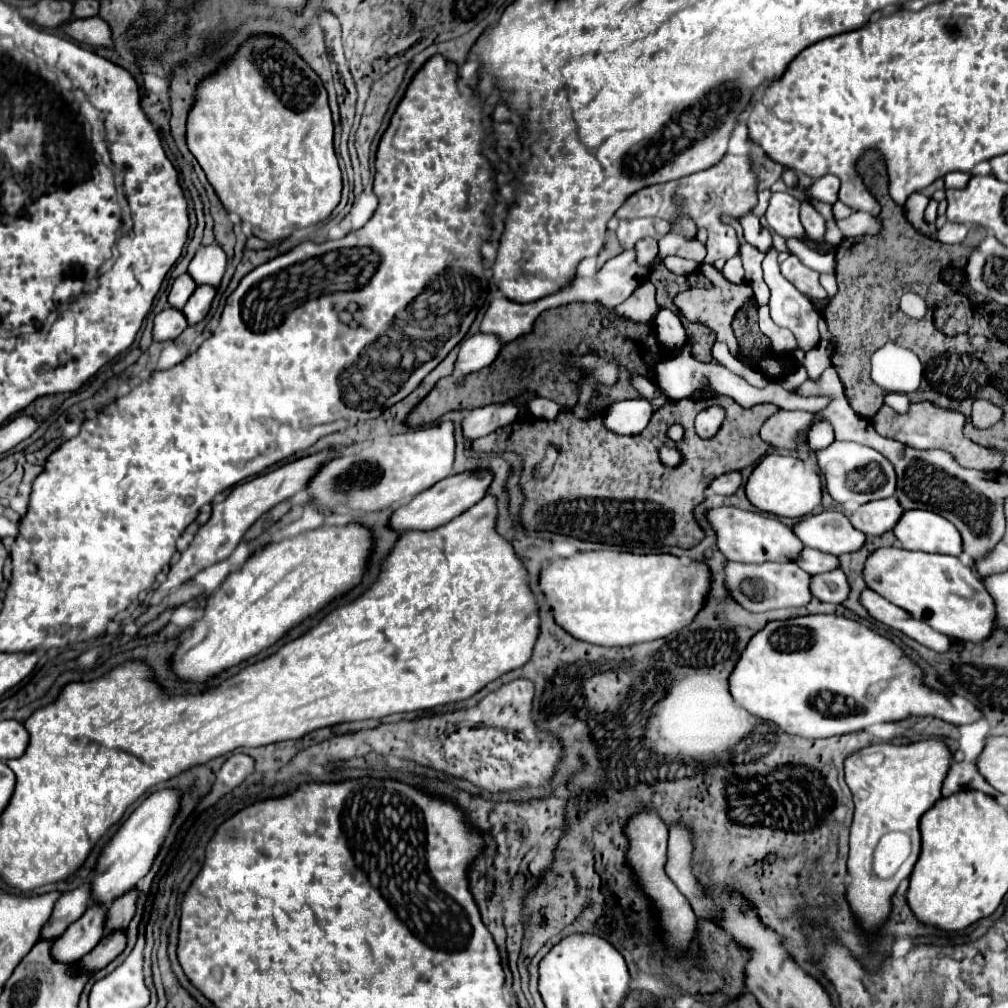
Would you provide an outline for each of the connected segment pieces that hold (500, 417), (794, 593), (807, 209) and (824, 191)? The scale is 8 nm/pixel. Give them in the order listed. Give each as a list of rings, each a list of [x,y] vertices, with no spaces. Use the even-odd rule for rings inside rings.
[[[504,403],[500,407],[480,407],[472,409],[462,419],[462,435],[468,441],[474,441],[478,437],[484,437],[500,427],[506,427],[516,421],[518,417],[518,403],[512,407],[512,403]]]
[[[734,563],[724,565],[724,583],[728,593],[736,603],[740,603],[750,613],[762,613],[782,607],[804,607],[810,603],[812,593],[808,591],[808,573],[796,563]]]
[[[802,201],[800,205],[800,221],[806,229],[806,235],[812,239],[820,239],[820,235],[824,235],[824,217],[810,205],[810,201]]]
[[[824,175],[814,181],[814,185],[808,189],[808,195],[810,199],[820,199],[832,205],[838,199],[838,189],[840,189],[840,179],[836,179],[836,175]]]

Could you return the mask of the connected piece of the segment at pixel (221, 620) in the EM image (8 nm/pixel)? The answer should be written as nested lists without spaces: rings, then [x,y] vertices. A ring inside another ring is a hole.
[[[348,523],[342,527],[324,525],[312,531],[304,531],[296,537],[284,539],[280,543],[266,545],[260,553],[252,555],[244,563],[242,571],[228,575],[222,587],[202,603],[204,617],[198,623],[194,623],[190,639],[182,641],[180,647],[176,649],[174,671],[178,673],[180,679],[186,681],[206,681],[214,673],[234,667],[240,661],[260,653],[262,649],[268,649],[300,621],[318,613],[332,599],[358,585],[364,575],[370,549],[372,549],[370,531],[356,523]]]

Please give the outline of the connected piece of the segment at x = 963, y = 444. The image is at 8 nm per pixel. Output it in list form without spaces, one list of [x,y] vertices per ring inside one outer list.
[[[930,401],[912,403],[912,407],[910,407],[906,413],[896,413],[892,407],[880,407],[880,411],[872,417],[872,425],[876,427],[876,431],[878,431],[880,435],[888,437],[888,439],[896,439],[896,441],[900,441],[902,445],[908,445],[908,447],[914,447],[914,449],[944,449],[944,451],[948,451],[948,453],[956,459],[956,463],[960,463],[962,467],[968,467],[968,469],[998,471],[1000,465],[1002,465],[1002,455],[998,455],[996,451],[988,451],[986,447],[980,447],[980,445],[972,443],[970,439],[966,439],[964,433],[962,433],[964,423],[966,423],[966,417],[964,417],[960,411],[936,407],[936,405],[932,405]]]

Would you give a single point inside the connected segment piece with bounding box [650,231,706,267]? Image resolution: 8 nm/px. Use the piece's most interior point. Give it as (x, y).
(674, 243)

